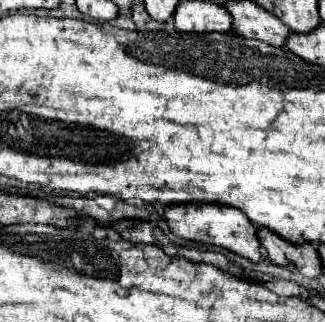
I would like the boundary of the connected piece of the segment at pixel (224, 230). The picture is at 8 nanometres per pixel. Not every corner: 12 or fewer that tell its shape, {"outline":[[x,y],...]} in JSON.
{"outline":[[215,203],[167,207],[177,237],[223,247],[255,263],[257,227]]}

